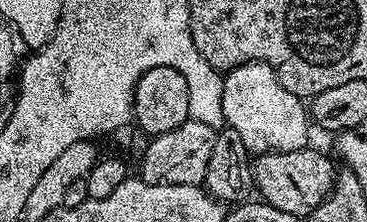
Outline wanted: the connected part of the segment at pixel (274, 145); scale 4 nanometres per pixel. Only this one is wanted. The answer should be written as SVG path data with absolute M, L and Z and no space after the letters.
M248 62L227 71L224 80L224 120L242 136L242 144L256 156L302 150L309 145L310 115L267 62Z

